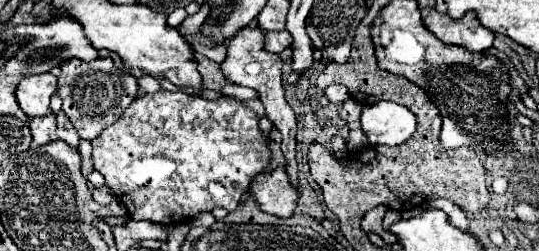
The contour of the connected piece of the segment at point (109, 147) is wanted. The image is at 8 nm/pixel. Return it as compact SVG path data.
M157 91L137 97L131 107L93 141L95 169L105 177L105 185L123 201L133 221L151 221L159 225L181 223L203 211L225 207L234 211L247 191L249 181L271 161L269 139L259 129L259 117L235 97L207 101L199 95Z

